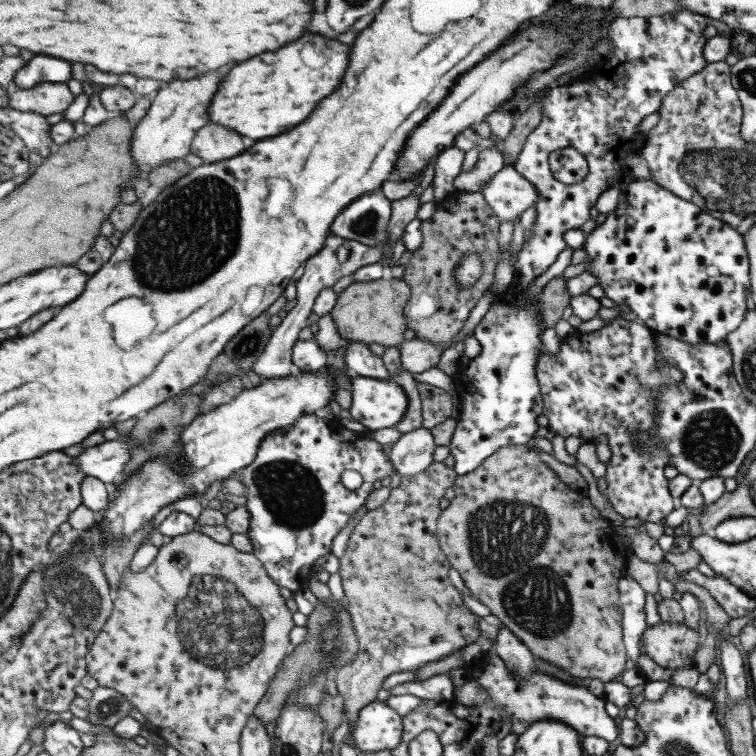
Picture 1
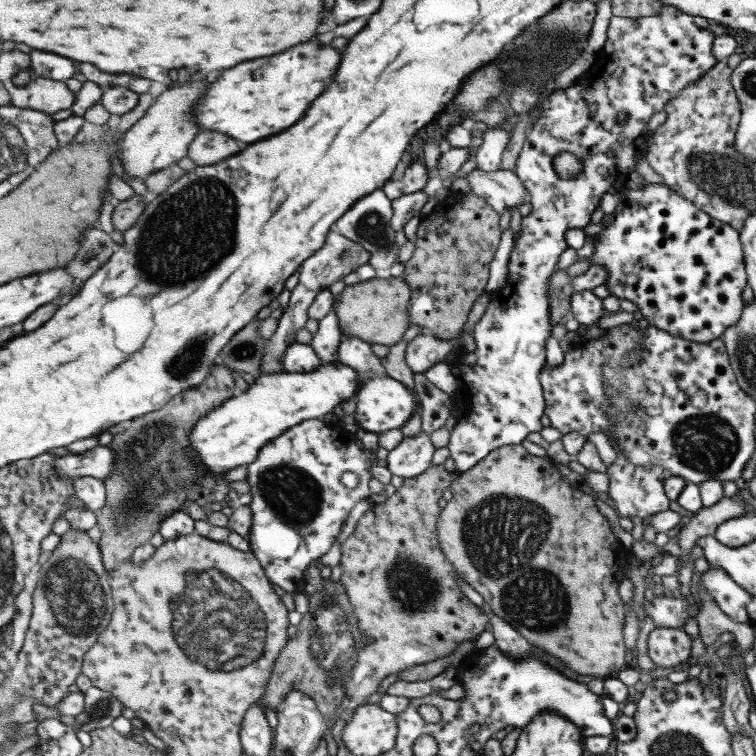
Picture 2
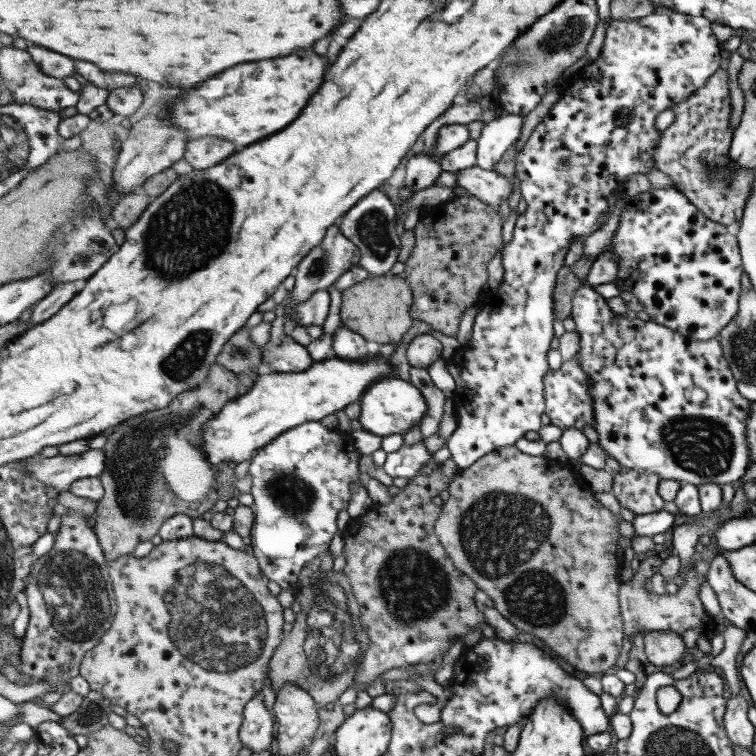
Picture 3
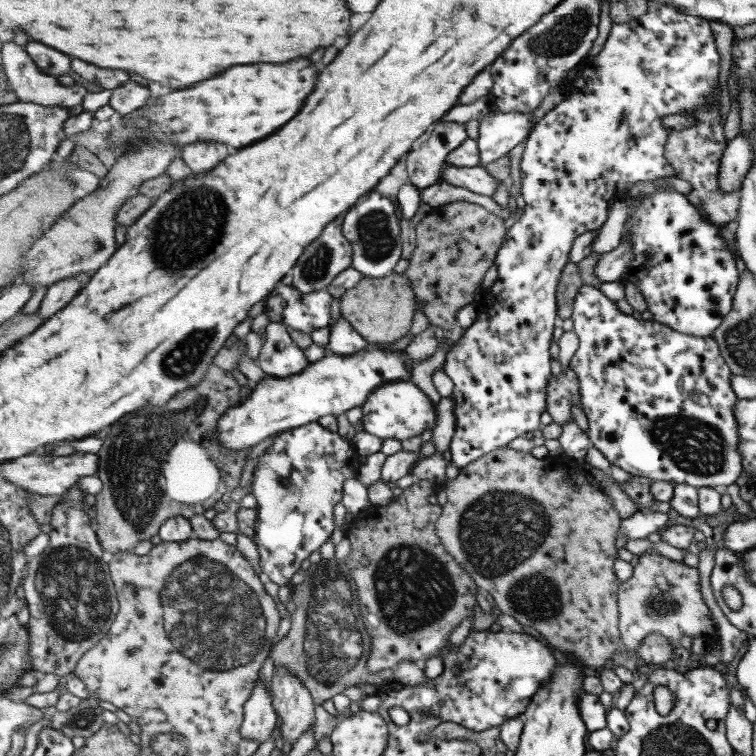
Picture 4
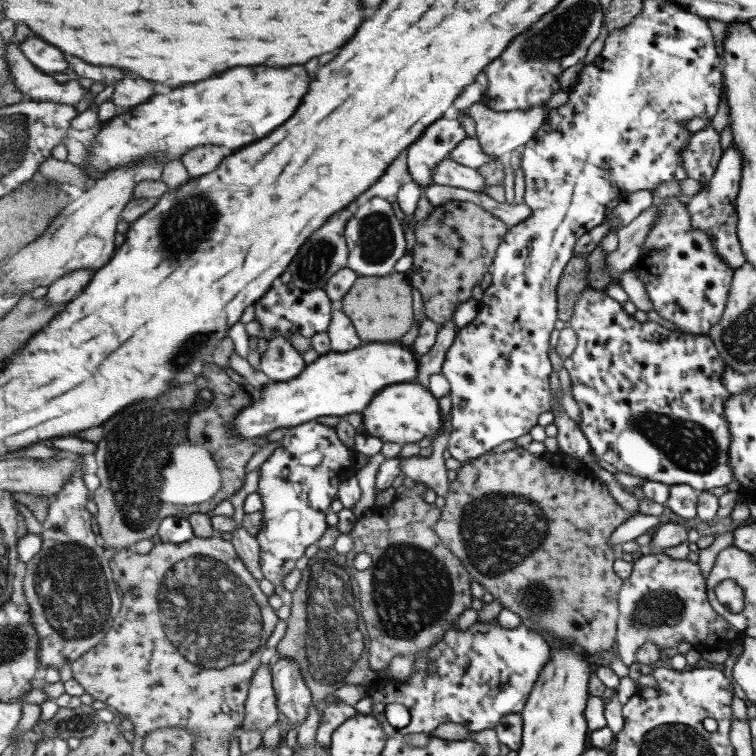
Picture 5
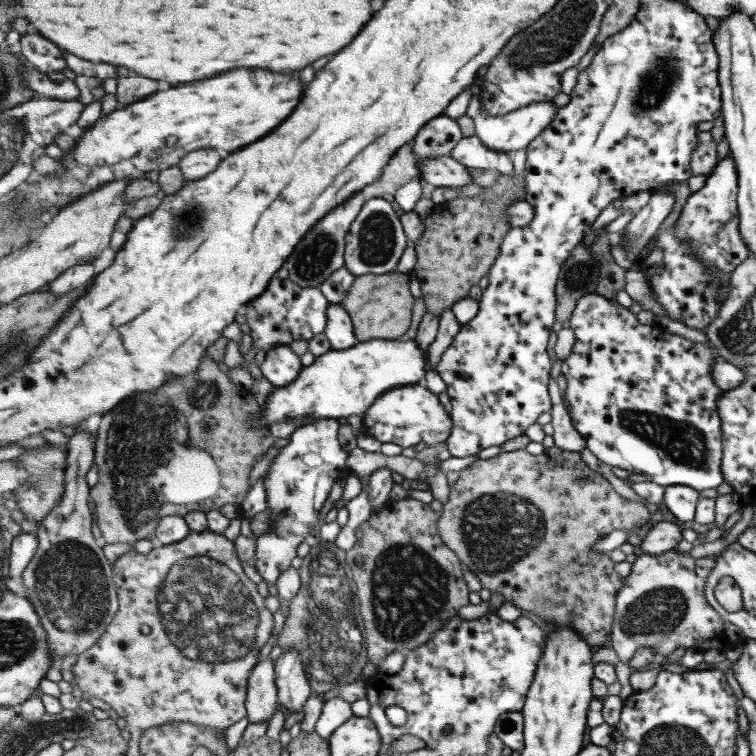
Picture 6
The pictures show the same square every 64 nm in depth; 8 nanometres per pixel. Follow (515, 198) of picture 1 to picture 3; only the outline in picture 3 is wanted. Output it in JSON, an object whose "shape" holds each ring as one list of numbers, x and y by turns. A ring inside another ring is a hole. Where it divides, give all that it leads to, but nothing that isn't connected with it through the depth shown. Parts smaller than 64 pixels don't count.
{"shape":[[479,166,467,168,454,174,456,184,468,190,471,195,479,197,489,206,496,210,511,198,513,182,507,175,498,174,495,170,484,170]]}

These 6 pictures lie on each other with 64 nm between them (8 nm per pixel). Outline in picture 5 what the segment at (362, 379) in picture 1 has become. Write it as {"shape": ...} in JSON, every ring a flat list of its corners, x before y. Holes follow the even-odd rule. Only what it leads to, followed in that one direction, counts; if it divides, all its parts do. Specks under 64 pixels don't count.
{"shape":[[415,382,399,383,387,387,375,395,370,406,362,412,364,429,367,434,381,438,385,442,397,442,401,446,409,442,418,443,427,437,434,440,443,432,443,412,431,390]]}

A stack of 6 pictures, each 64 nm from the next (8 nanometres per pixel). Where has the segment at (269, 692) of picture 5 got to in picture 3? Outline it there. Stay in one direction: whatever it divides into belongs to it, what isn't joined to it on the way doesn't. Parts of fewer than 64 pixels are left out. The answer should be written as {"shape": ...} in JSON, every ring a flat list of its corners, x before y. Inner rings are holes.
{"shape":[[261,692,251,700,250,704,247,704,241,737,244,746,251,748,255,754,269,750,273,744,273,738,276,738,275,722,263,702]]}

